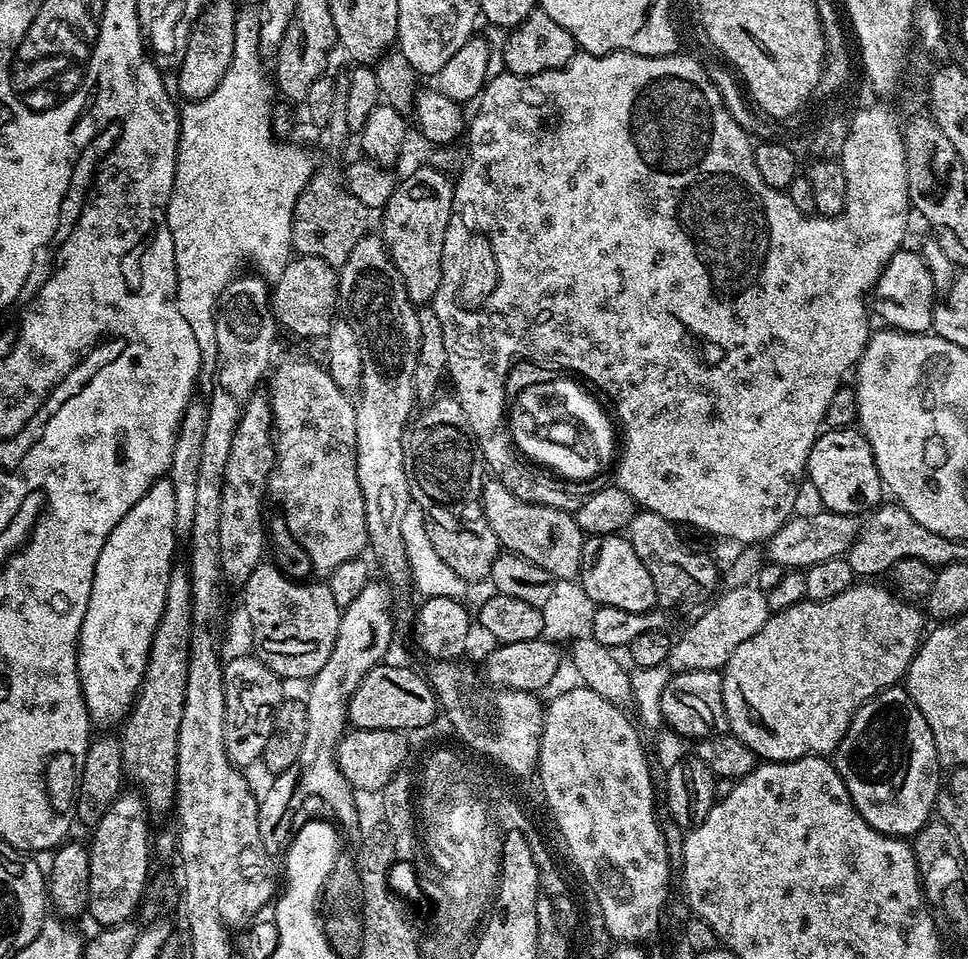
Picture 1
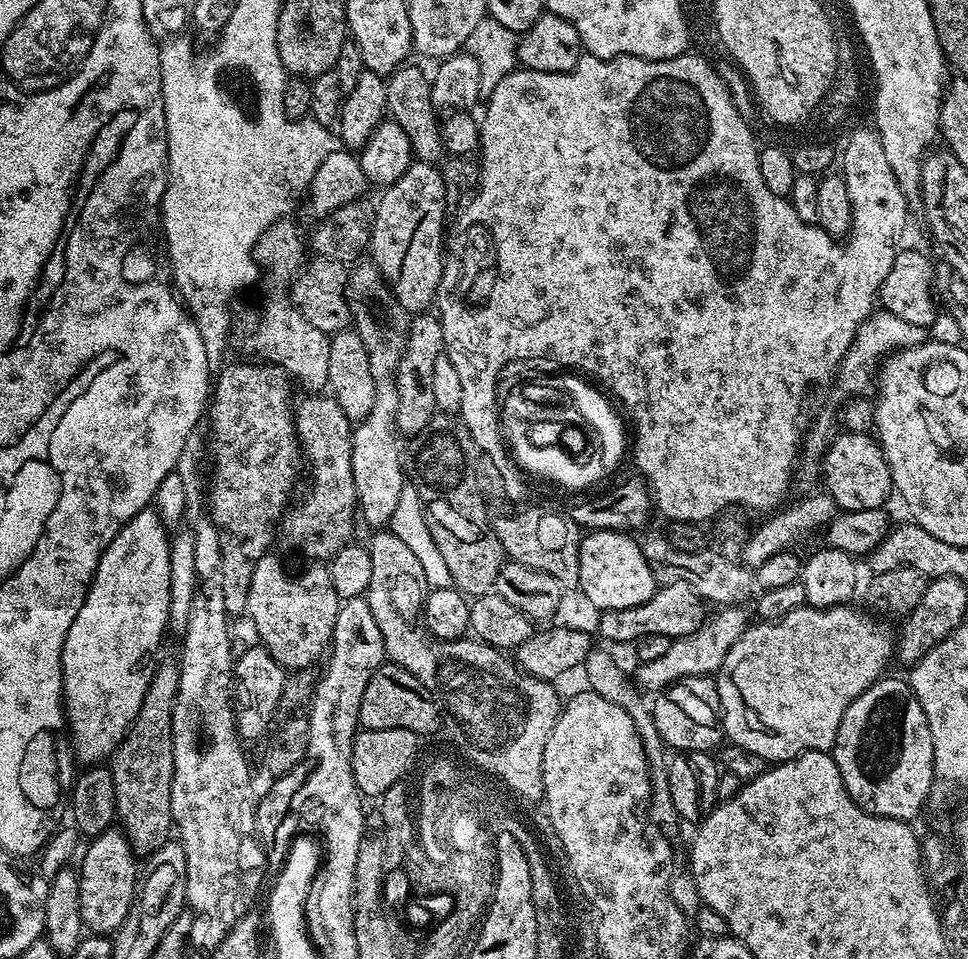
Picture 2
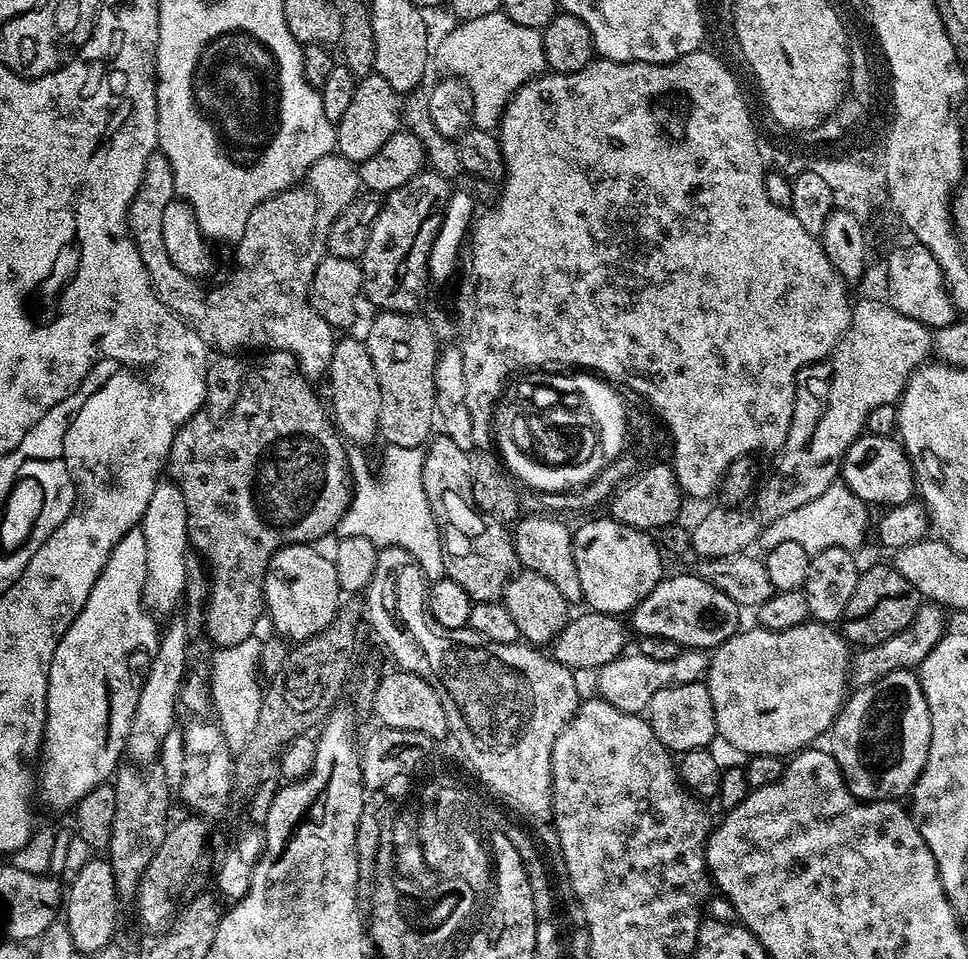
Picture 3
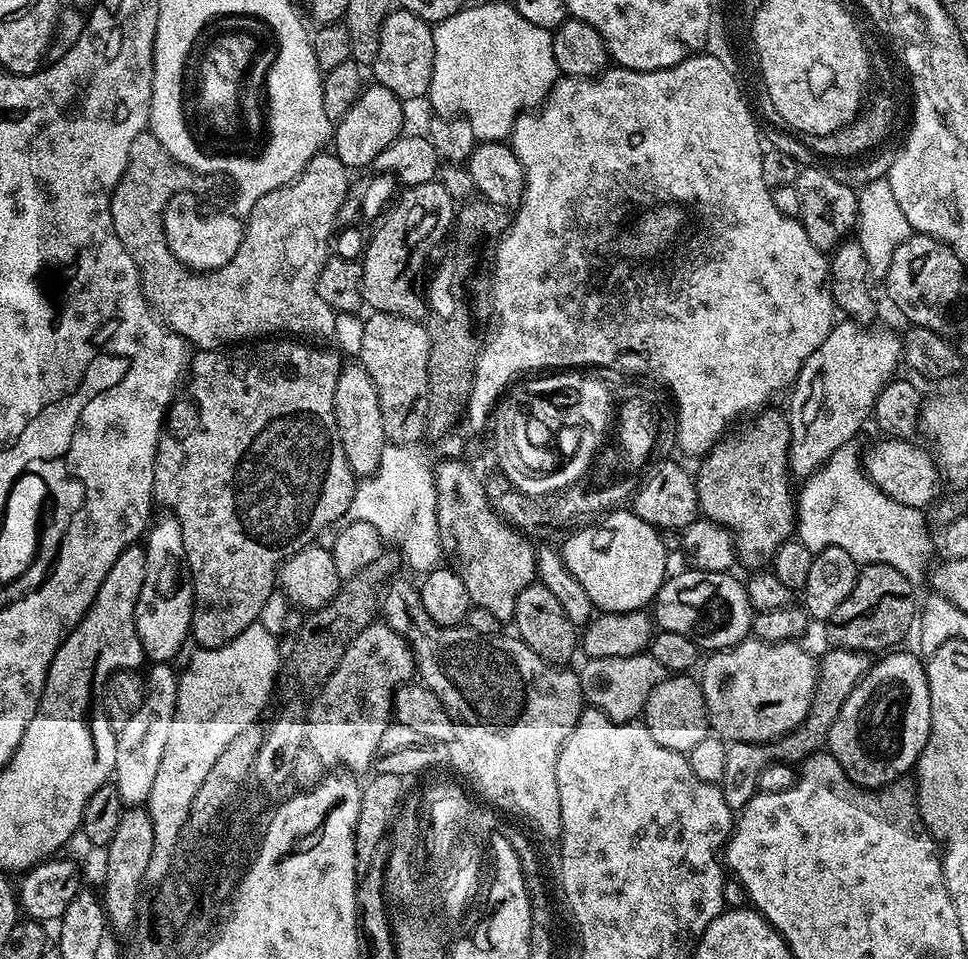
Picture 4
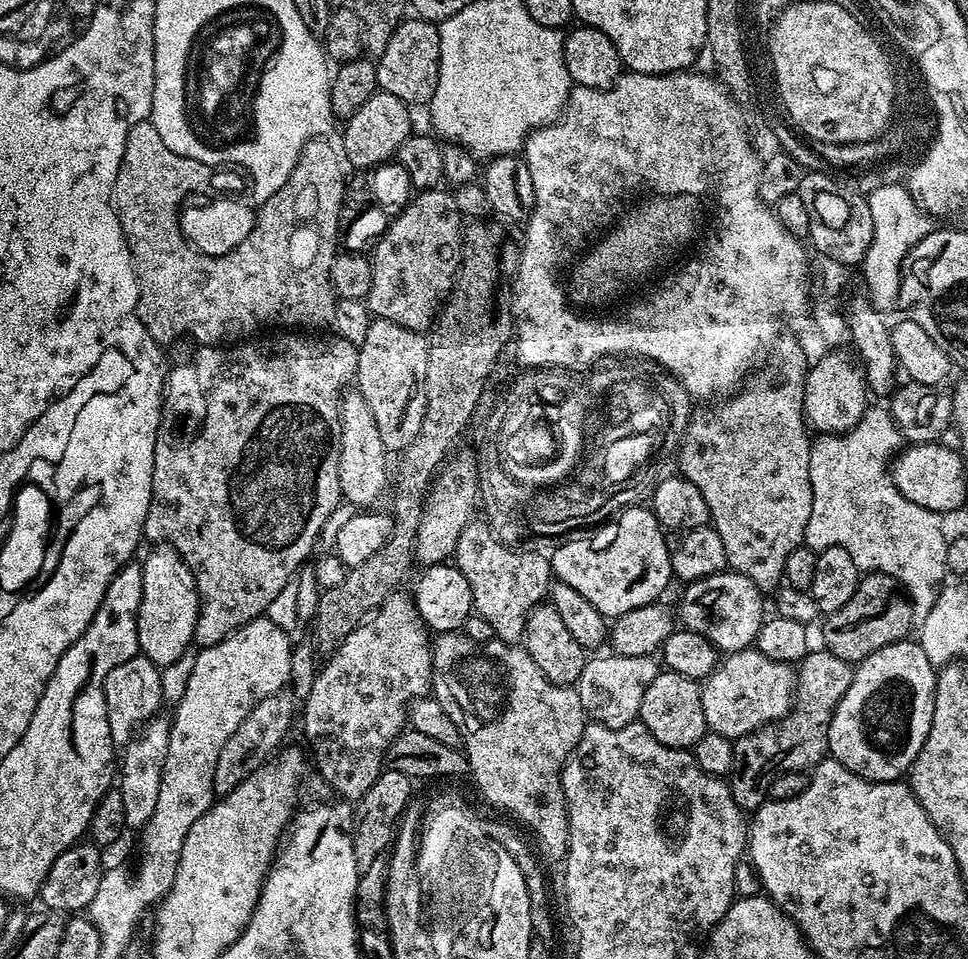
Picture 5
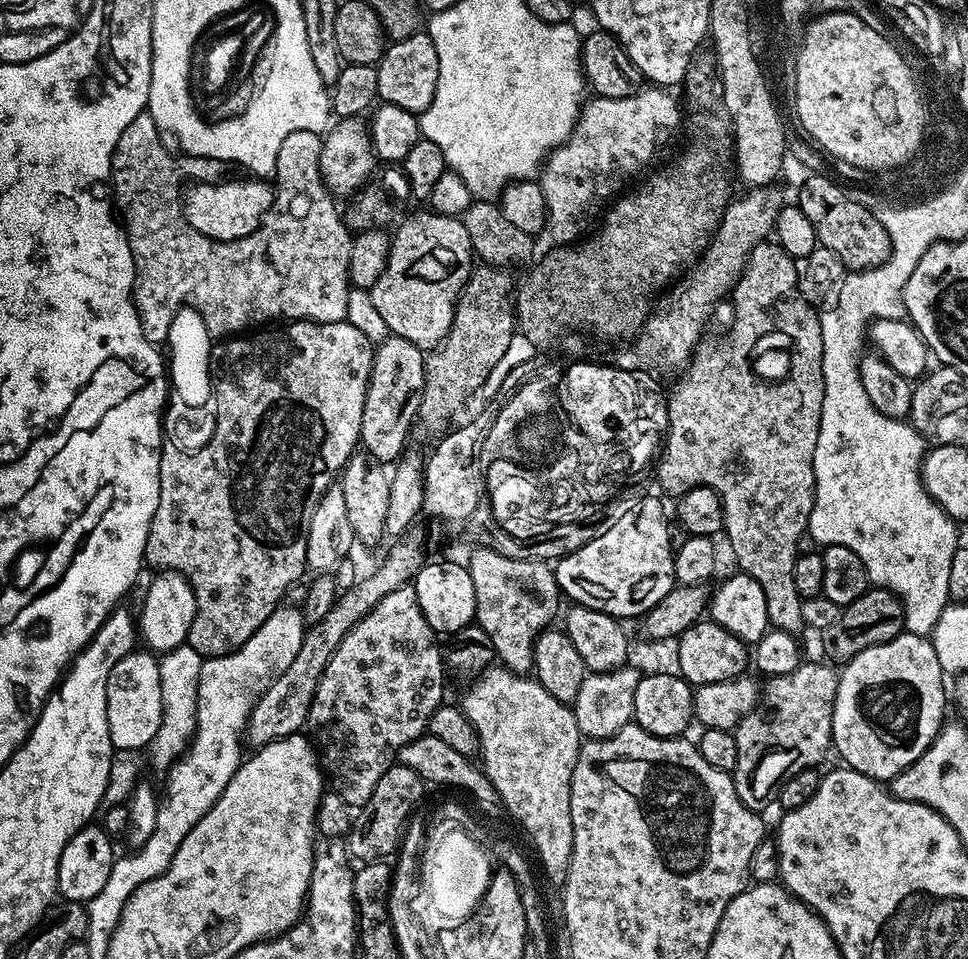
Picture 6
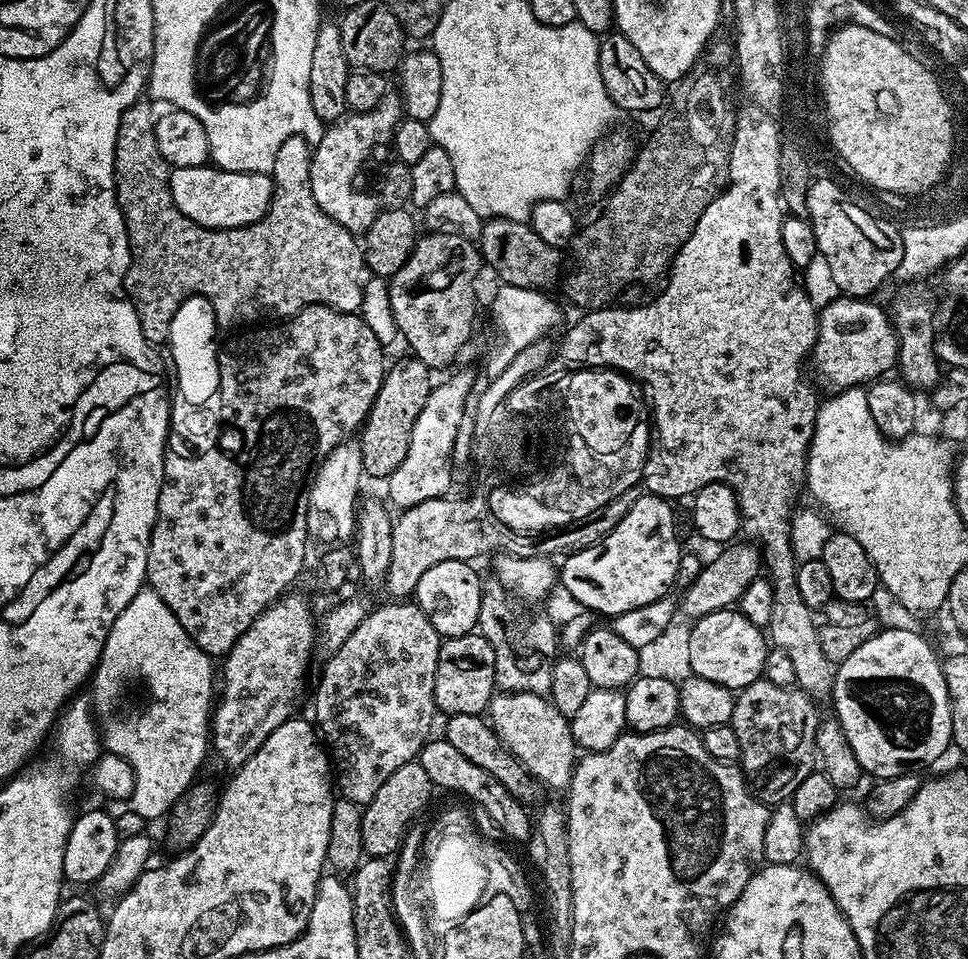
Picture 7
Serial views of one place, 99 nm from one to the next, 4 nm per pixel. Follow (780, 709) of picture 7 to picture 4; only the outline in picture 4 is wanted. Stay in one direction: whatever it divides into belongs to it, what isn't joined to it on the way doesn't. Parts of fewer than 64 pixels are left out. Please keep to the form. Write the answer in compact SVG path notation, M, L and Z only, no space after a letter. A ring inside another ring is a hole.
M845 648L827 649L824 660L818 664L818 679L816 681L816 692L812 695L812 705L799 728L781 736L766 744L728 744L726 750L726 766L718 785L721 794L726 798L726 806L733 810L745 808L750 798L755 796L760 783L762 770L766 770L768 764L782 763L793 766L799 765L808 759L813 752L819 752L825 747L830 730L852 691L858 687L870 667L870 660L863 652L851 652Z

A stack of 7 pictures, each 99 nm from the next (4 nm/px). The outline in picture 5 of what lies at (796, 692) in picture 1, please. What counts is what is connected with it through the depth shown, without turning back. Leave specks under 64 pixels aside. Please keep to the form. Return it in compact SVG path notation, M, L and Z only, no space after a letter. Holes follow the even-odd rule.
M755 647L729 652L703 681L700 690L707 731L735 738L750 734L764 724L773 724L792 707L795 690L793 665L774 662L774 658L766 658L766 654L757 652Z

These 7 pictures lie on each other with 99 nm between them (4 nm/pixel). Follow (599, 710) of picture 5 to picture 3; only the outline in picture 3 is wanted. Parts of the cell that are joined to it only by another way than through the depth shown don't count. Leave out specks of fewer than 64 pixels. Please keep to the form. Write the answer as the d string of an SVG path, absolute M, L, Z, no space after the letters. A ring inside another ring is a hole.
M682 650L674 658L666 662L654 662L654 658L646 658L639 654L621 654L615 660L606 662L595 673L596 688L599 699L610 702L623 712L643 713L647 709L650 698L658 694L658 690L668 688L671 684L695 684L707 673L709 657L700 650Z

